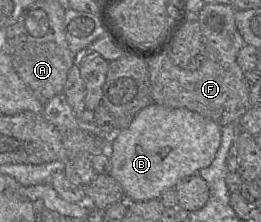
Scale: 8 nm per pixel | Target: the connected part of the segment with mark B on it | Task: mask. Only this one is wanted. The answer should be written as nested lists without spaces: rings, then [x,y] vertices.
[[[152,103],[141,110],[127,128],[112,136],[108,148],[110,175],[122,187],[126,202],[159,199],[180,180],[208,167],[220,144],[221,127],[212,120],[187,109]]]

